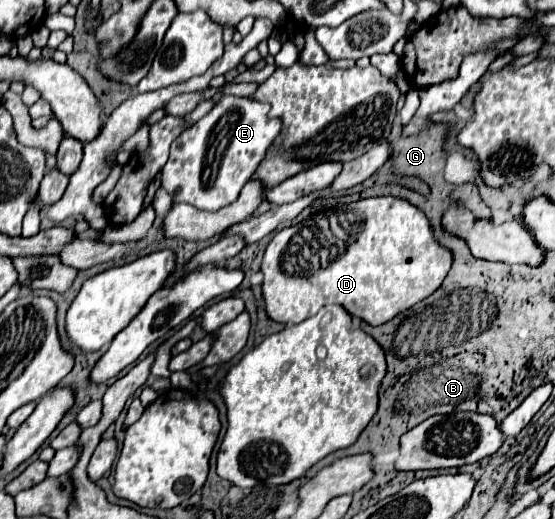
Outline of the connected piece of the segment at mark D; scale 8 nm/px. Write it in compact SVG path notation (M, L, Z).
M371 197L371 199L361 199L357 201L355 205L357 209L357 215L361 217L361 223L363 223L363 229L361 229L361 235L355 237L355 241L341 241L337 237L333 237L333 233L329 231L329 223L327 223L327 217L321 217L321 215L311 215L307 217L305 221L299 221L297 225L291 225L291 227L285 227L281 229L273 239L271 243L267 245L265 249L265 255L263 255L263 263L261 263L261 271L265 275L263 279L263 299L265 299L265 311L269 315L269 319L277 321L277 323L301 323L303 319L307 317L313 317L321 307L325 305L341 305L351 317L357 317L369 325L383 325L387 323L389 319L393 319L395 315L399 315L401 311L413 307L415 303L423 301L425 297L429 297L431 293L435 293L439 289L439 285L443 283L447 271L451 269L451 253L443 247L439 247L439 243L433 239L433 231L429 227L429 219L423 215L423 211L419 211L417 207L413 207L411 203L407 203L405 199L397 199L397 197Z

